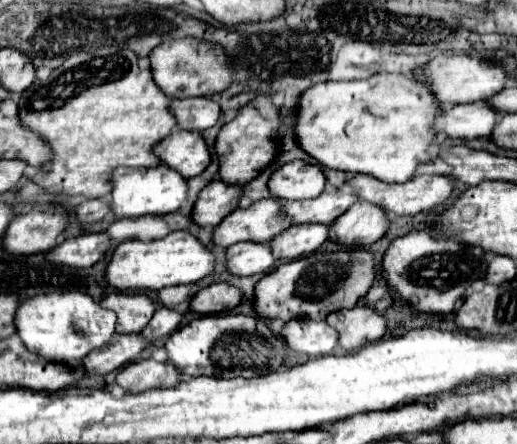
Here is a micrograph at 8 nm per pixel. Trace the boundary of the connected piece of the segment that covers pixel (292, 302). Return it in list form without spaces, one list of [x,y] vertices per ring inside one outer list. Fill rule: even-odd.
[[[367,250],[313,252],[311,256],[291,260],[265,274],[255,288],[255,308],[263,318],[325,320],[331,312],[361,304],[375,282],[375,260]]]

